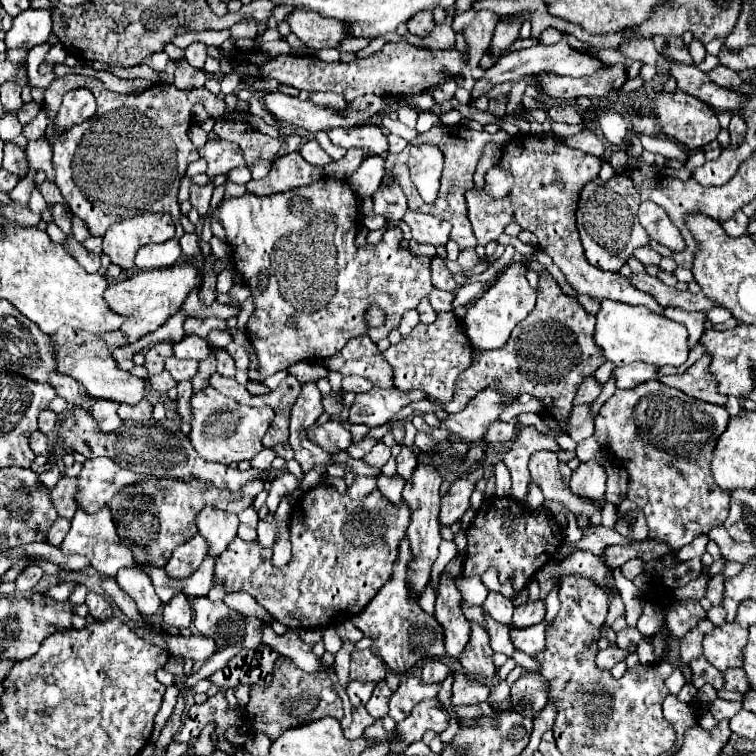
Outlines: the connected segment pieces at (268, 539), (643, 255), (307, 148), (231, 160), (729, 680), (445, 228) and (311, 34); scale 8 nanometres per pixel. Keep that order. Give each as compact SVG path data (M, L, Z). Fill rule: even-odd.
M283 499L275 513L269 513L267 519L259 521L257 533L259 533L259 545L261 547L273 547L277 541L277 535L285 529L289 529L289 517L291 517L291 505L287 499Z
M641 247L641 249L635 249L633 253L643 265L659 265L661 261L661 255L657 251L653 251L651 247Z
M315 139L307 141L307 143L299 149L299 153L301 153L301 157L303 157L307 163L317 165L317 167L325 167L325 165L331 161L331 157L321 149L321 145L319 145Z
M219 139L207 141L199 149L199 153L201 153L201 157L207 159L207 165L209 165L207 175L209 177L215 177L215 175L221 175L221 173L227 175L231 169L245 165L241 149L235 143L229 143L229 141L219 141Z
M729 669L725 671L725 689L735 693L749 693L751 685L747 685L747 675L743 669Z
M407 211L403 221L409 223L413 239L417 243L431 243L431 245L445 245L449 239L449 231L451 231L451 223L443 221L439 217L433 215L425 215L425 213L413 213Z
M295 9L287 15L287 21L291 25L291 33L295 33L307 47L317 51L337 47L345 37L345 27L341 21L331 21L315 11Z

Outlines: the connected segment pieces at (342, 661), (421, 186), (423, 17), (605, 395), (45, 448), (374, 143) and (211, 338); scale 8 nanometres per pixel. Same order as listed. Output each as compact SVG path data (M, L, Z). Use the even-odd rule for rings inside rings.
M343 643L341 651L335 655L335 671L337 671L337 677L341 681L341 685L345 687L347 681L349 681L349 655L353 651L353 643Z
M411 145L409 155L411 181L415 183L423 201L433 203L439 189L439 177L443 169L443 153L433 145Z
M429 11L417 13L417 15L413 17L413 21L407 23L407 27L409 27L409 33L411 33L411 35L417 35L417 37L421 37L421 39L427 37L427 35L431 35L431 31L435 29L433 13L429 13Z
M612 375L609 381L604 385L601 395L599 395L599 397L591 404L591 412L595 417L598 415L603 404L615 393L616 390L615 379Z
M35 431L31 435L31 449L35 455L47 455L49 453L49 445L47 445L47 437L39 431Z
M373 123L357 125L355 129L329 129L327 135L339 147L369 149L373 155L381 155L381 157L387 153L387 147L389 147L389 141L383 129Z
M228 329L213 330L209 333L206 339L212 345L223 348L223 347L228 346L232 342L233 336L232 336L232 333Z

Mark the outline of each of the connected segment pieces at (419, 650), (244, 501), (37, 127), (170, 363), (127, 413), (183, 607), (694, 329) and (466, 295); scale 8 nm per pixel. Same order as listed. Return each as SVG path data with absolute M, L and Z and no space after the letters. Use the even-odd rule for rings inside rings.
M407 535L403 537L403 543L399 543L399 553L393 565L393 575L387 585L371 599L367 609L359 613L359 617L353 617L353 623L373 641L375 653L383 659L383 663L389 667L391 673L405 675L415 663L425 659L441 659L445 657L445 637L443 629L439 629L439 621L435 621L435 615L429 615L421 609L419 601L411 601L407 597L407 561L411 559L411 547L407 545Z
M151 479L151 481L125 487L115 499L109 501L109 507L111 507L119 537L135 537L135 541L129 543L133 547L131 553L135 553L135 567L143 567L143 565L165 567L173 549L181 545L183 541L187 541L187 537L195 535L195 517L205 505L223 505L223 509L229 509L231 513L241 513L253 503L257 493L261 491L263 491L263 481L253 481L241 487L239 491L229 491L199 479L183 479L183 481L181 479L153 481ZM213 499L227 499L227 501L213 501Z
M42 106L37 116L25 127L23 127L22 134L28 139L38 139L44 134L48 124L47 114Z
M173 355L173 357L167 357L165 369L171 373L175 381L191 381L197 373L197 361L183 361Z
M143 399L143 401L139 401L137 405L133 405L133 407L129 407L129 405L121 405L119 407L119 417L123 419L123 421L135 421L135 423L143 423L143 421L149 421L153 415L153 405L147 401L147 399Z
M183 593L175 595L169 603L163 605L163 621L177 629L191 625L191 621L193 621L191 603L187 601L187 597Z
M667 307L663 315L685 325L689 333L688 343L689 350L691 351L704 332L705 313L683 311L679 308Z
M468 282L462 286L453 302L453 310L458 306L469 304L479 298L489 286L489 283L483 282Z

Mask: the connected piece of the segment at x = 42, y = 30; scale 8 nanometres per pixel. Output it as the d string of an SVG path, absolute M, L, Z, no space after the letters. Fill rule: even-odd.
M27 9L27 11L23 11L21 15L17 15L13 19L13 27L5 35L5 43L7 43L7 49L25 49L25 51L29 51L35 45L45 43L49 33L51 33L51 9Z

